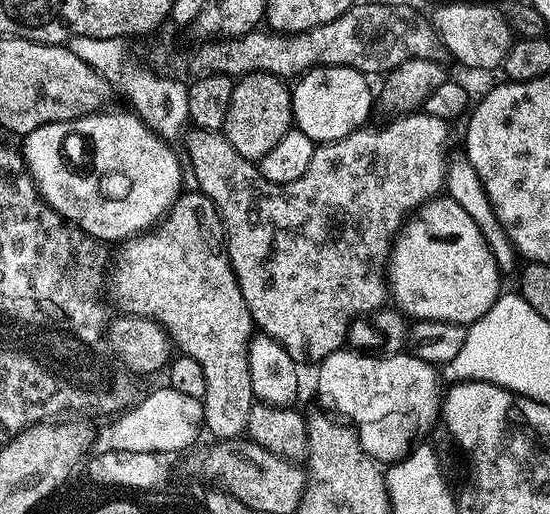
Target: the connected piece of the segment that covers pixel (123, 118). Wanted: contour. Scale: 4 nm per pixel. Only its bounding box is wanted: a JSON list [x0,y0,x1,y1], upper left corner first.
[23,111,166,243]

